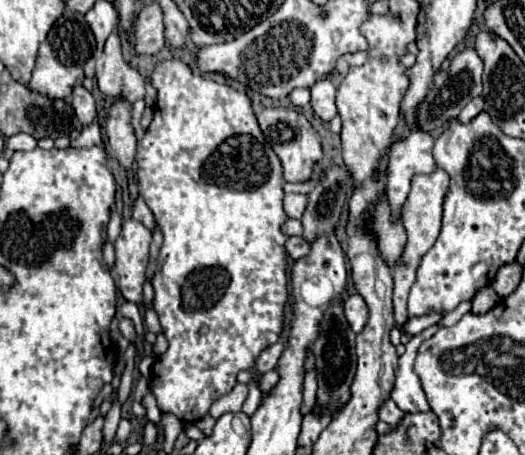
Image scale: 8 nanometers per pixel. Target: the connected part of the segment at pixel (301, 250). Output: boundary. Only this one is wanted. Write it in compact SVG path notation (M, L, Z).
M301 236L289 237L285 248L288 256L294 260L303 258L310 252L310 245Z

